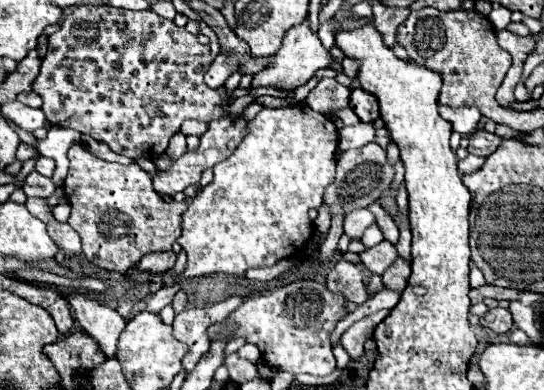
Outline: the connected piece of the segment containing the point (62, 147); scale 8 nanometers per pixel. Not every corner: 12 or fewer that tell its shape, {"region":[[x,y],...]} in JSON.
{"region":[[50,127],[38,141],[40,155],[56,163],[52,181],[61,187],[68,173],[68,147],[80,133]]}

